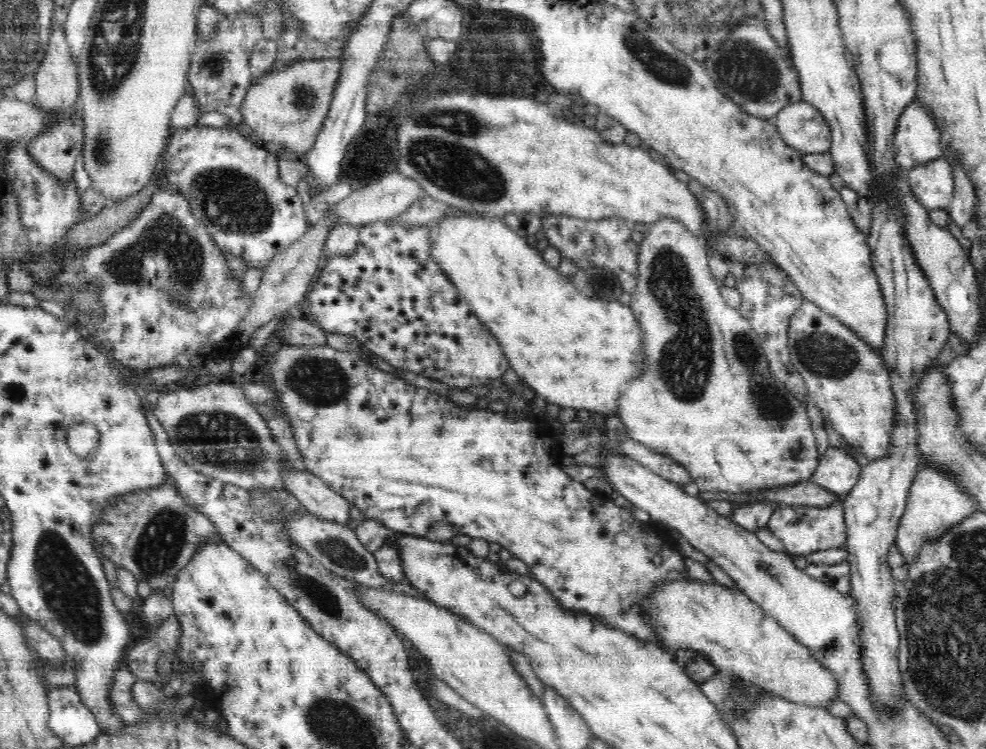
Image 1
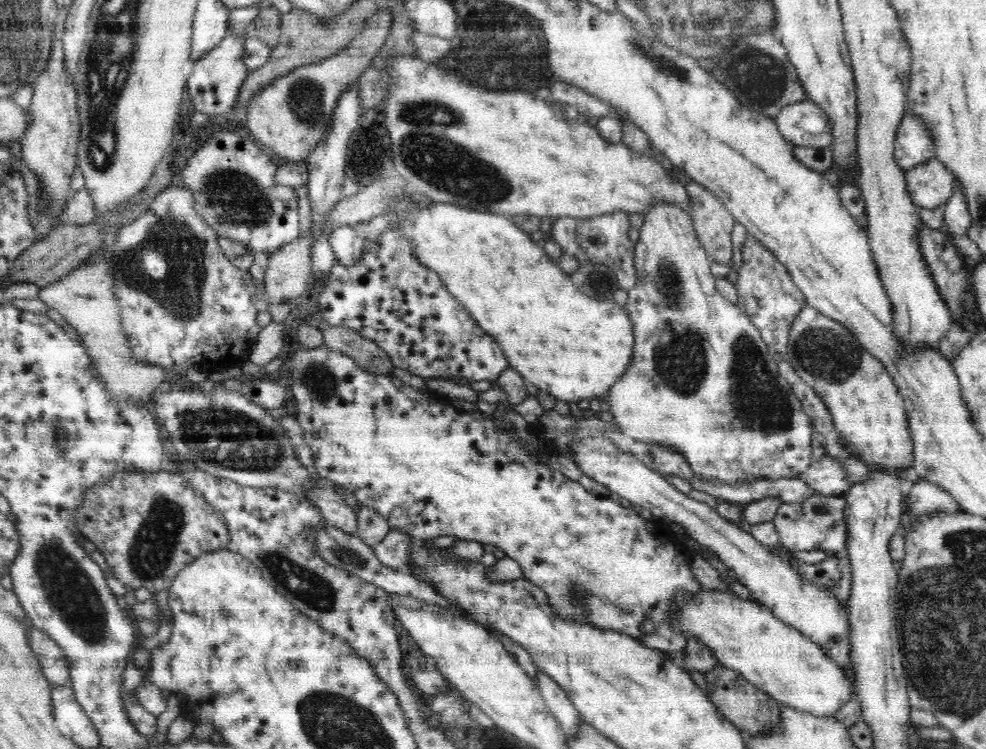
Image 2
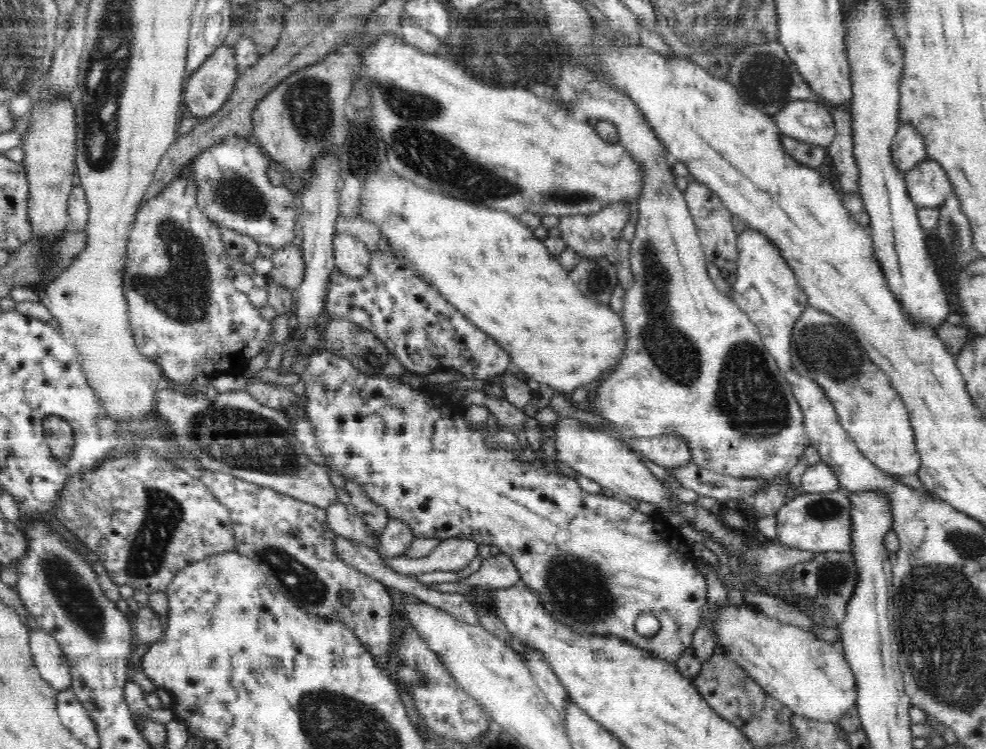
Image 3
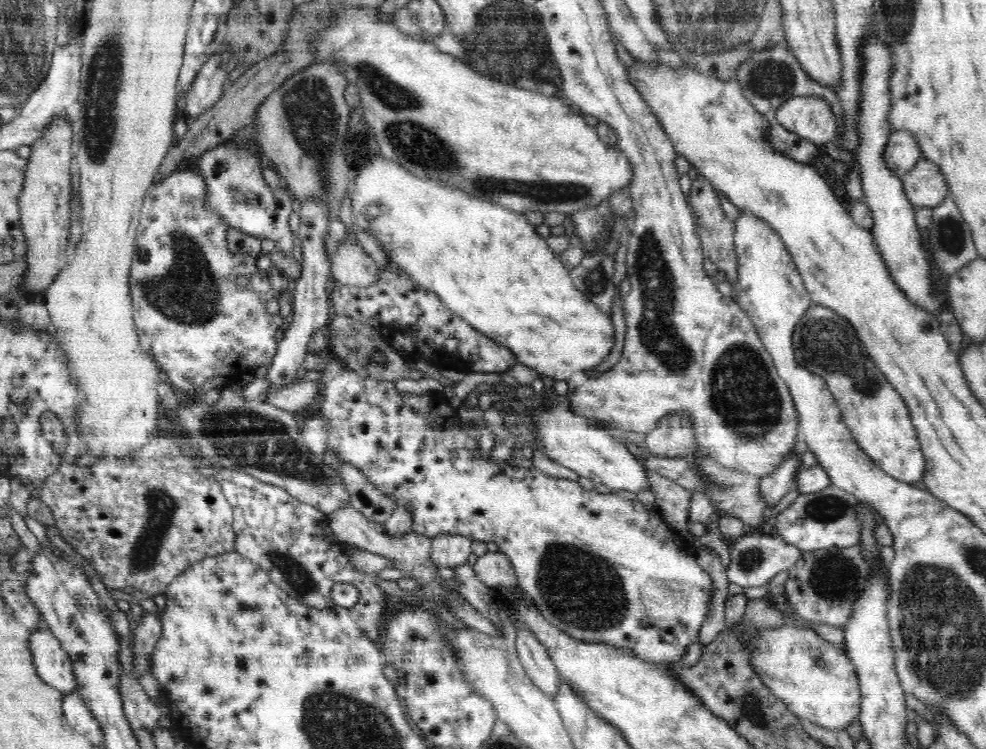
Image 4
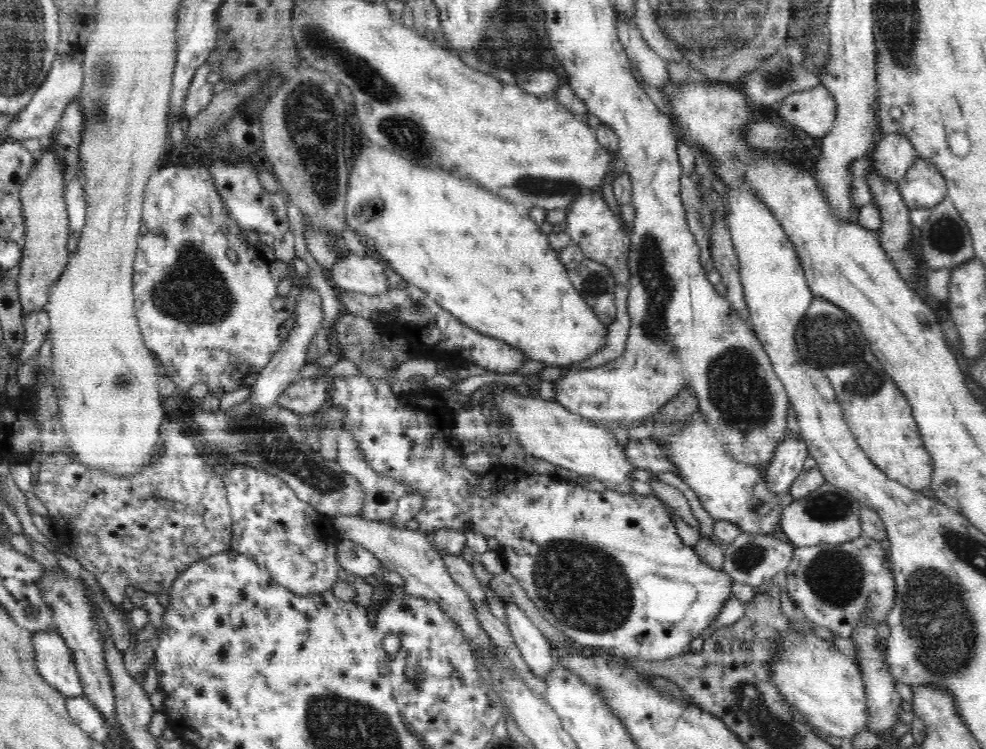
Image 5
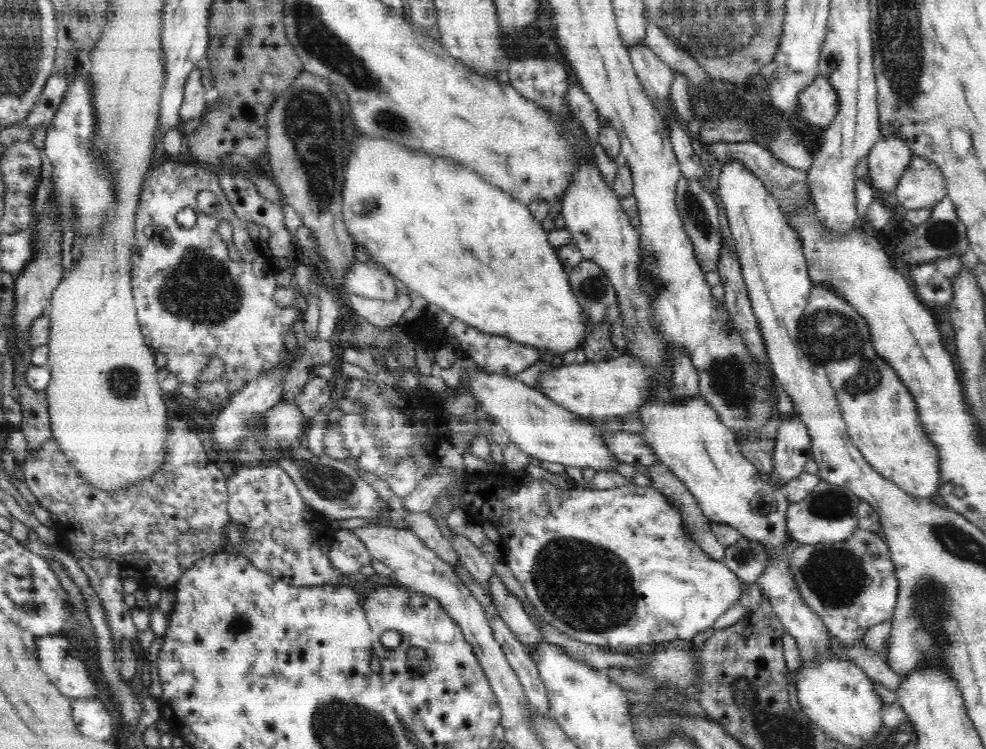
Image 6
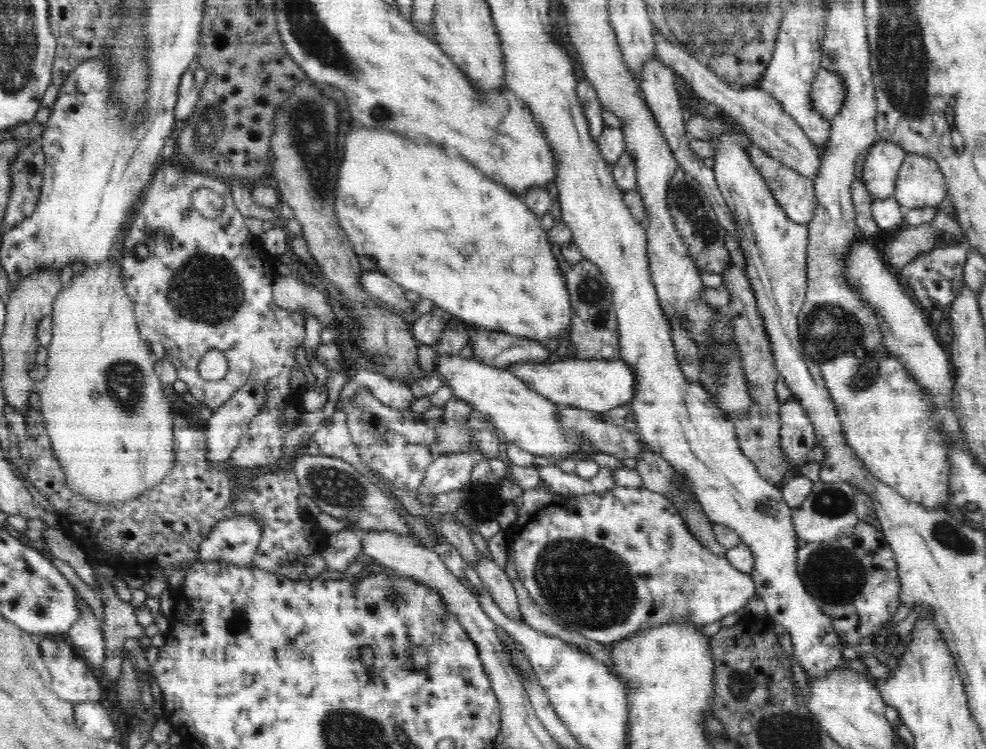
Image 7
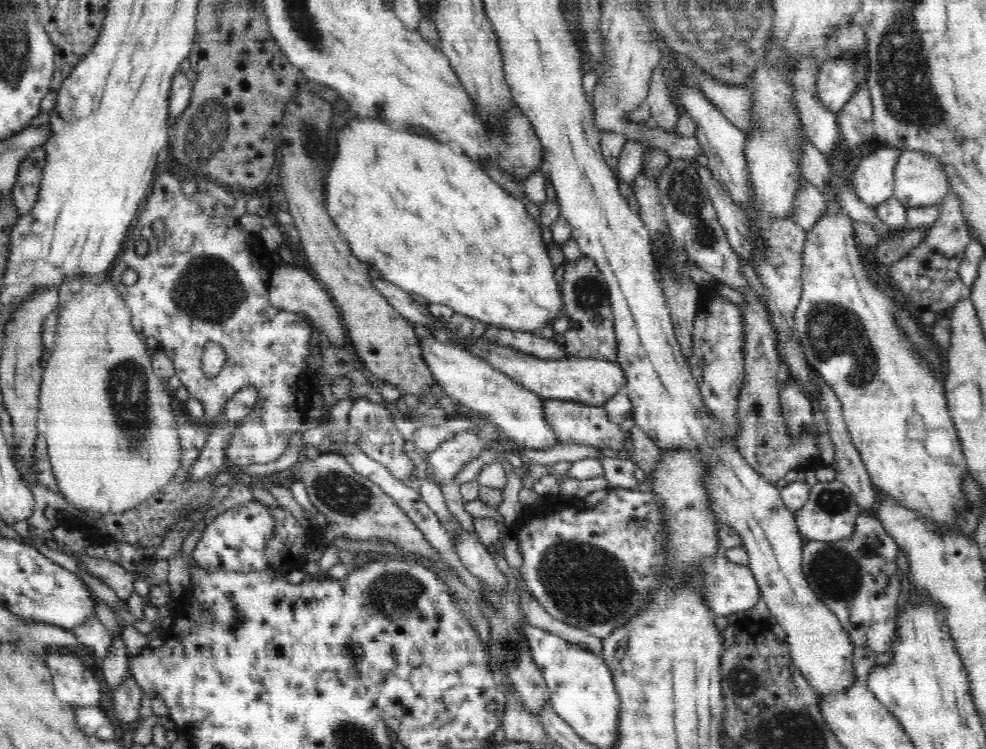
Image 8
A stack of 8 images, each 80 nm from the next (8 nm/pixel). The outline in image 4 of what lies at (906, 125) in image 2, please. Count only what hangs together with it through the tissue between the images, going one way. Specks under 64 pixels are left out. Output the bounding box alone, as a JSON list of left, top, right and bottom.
[883,130,922,177]

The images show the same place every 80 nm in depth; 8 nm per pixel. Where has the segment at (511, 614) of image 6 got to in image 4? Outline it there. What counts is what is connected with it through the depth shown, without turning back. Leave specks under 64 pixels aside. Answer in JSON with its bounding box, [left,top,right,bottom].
[515,627,560,700]

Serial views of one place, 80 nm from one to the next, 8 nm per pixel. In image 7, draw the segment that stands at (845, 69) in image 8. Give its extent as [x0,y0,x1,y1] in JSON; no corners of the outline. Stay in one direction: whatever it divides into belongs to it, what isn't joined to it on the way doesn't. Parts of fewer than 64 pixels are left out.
[812,68,846,119]

